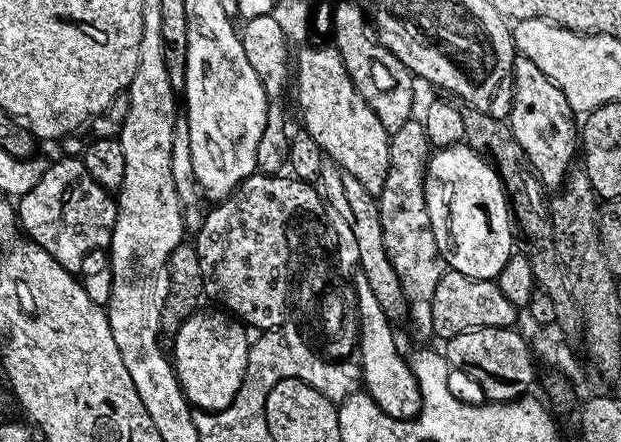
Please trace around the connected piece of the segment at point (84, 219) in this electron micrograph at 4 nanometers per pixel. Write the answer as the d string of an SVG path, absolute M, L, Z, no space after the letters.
M63 156L63 161L47 164L40 183L17 198L16 212L21 232L35 241L56 263L78 271L89 253L105 250L112 239L118 218L118 203L112 193L100 185L77 156Z

